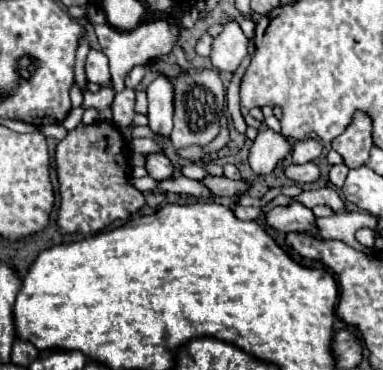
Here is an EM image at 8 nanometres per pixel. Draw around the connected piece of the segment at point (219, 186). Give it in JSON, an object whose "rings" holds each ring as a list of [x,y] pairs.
{"rings":[[[206,175],[200,183],[216,197],[236,197],[246,189],[244,181],[232,181],[226,177],[212,177],[212,175]]]}

